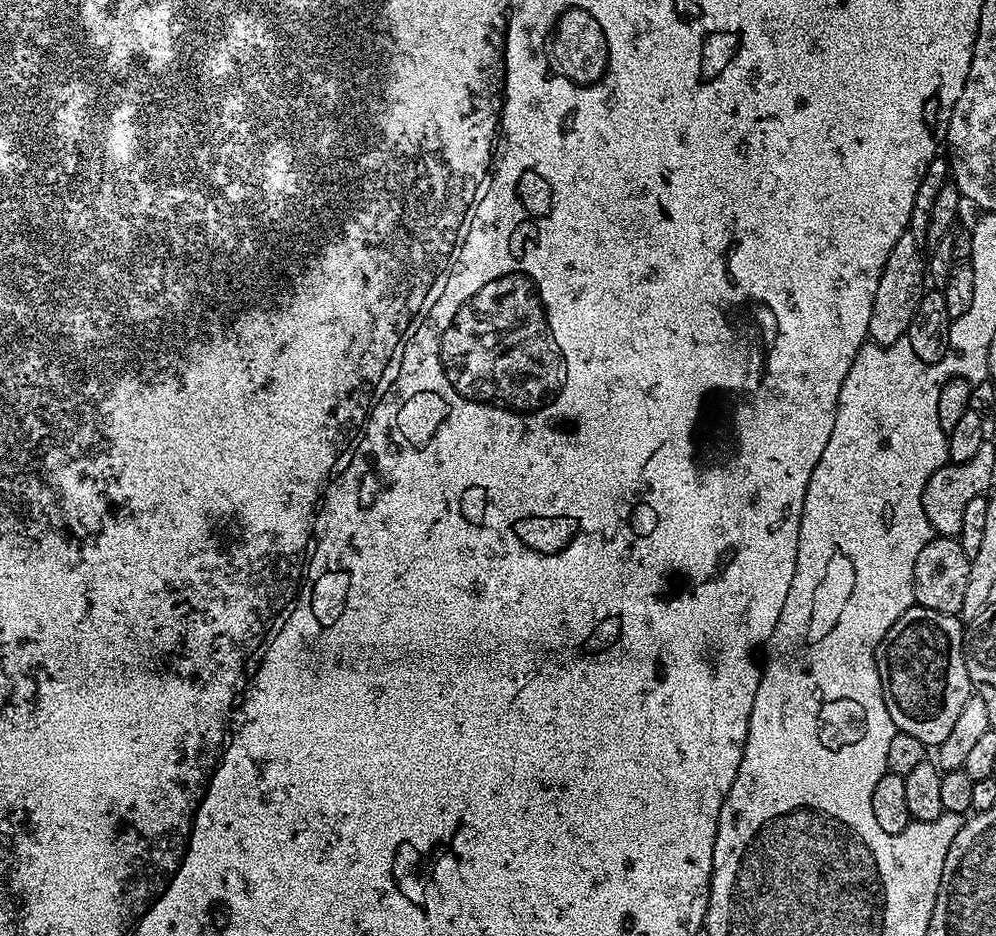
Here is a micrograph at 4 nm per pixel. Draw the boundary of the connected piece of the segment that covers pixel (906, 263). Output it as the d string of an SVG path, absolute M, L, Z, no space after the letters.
M911 234L894 242L894 250L890 250L890 258L886 258L882 278L878 282L878 294L874 294L874 310L870 310L868 335L871 343L893 344L907 337L910 322L926 291L926 256L924 252L920 253L920 248L921 241L915 240Z

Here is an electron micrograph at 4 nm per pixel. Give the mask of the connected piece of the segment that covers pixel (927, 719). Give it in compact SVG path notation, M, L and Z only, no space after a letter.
M913 606L886 630L877 651L878 678L896 730L918 738L925 746L946 742L962 706L974 695L964 661L965 635L965 625L956 616Z

